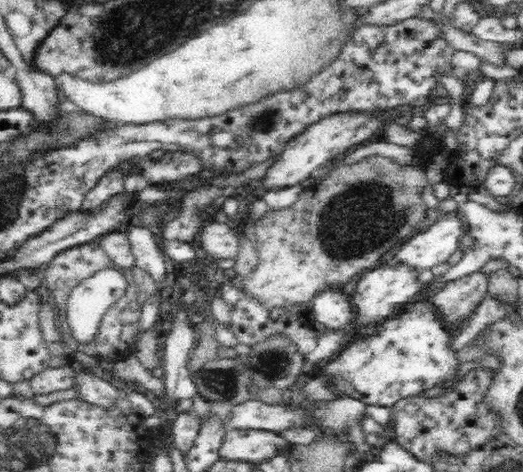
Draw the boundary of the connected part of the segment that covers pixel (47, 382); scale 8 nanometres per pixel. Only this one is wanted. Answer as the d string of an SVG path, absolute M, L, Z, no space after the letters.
M73 365L47 368L29 379L31 394L40 399L49 399L73 387Z

